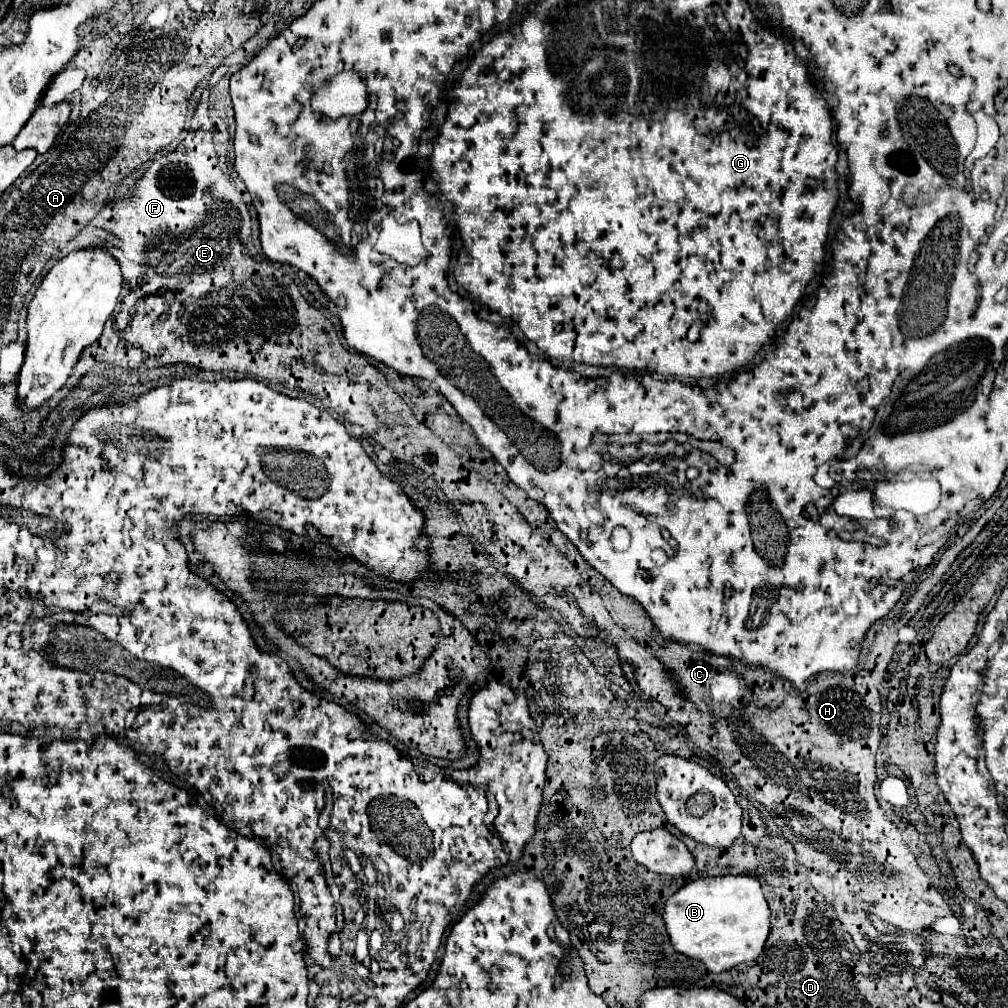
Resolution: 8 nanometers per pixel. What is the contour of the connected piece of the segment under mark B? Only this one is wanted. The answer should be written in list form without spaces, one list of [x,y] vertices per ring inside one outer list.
[[[754,876],[698,878],[676,890],[664,904],[662,920],[676,952],[704,962],[710,972],[724,972],[760,956],[770,934],[770,908]]]

